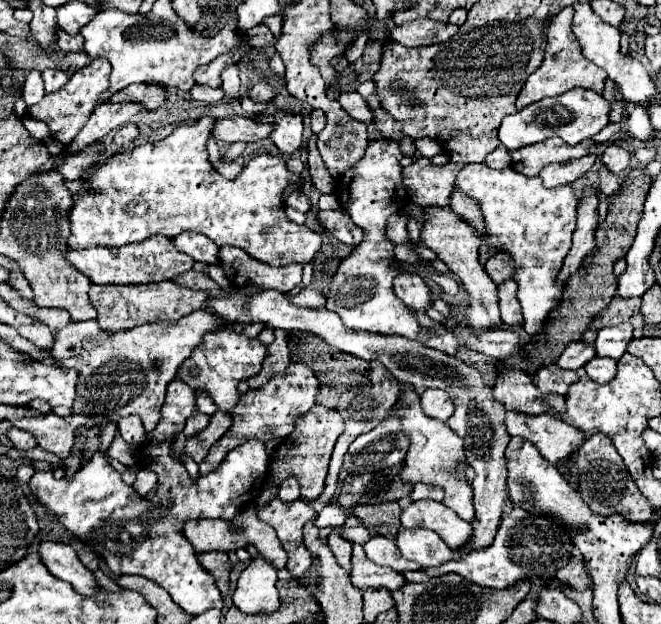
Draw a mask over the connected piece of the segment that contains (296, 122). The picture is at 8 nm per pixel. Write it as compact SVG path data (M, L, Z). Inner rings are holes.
M274 110L262 114L244 114L256 122L272 122L276 130L270 134L272 142L284 154L296 154L302 146L302 116L292 110Z

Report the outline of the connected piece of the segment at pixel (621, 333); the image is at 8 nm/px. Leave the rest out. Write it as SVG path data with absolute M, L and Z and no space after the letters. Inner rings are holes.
M616 324L602 328L594 344L598 356L608 356L618 360L626 352L630 340L632 340L632 324Z

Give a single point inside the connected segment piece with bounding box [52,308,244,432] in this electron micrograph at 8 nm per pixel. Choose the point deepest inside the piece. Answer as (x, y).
(127, 371)

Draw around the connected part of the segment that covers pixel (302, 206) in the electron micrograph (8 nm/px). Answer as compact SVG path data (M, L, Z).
M292 192L292 194L288 196L286 204L288 204L288 206L292 206L294 210L302 212L302 214L306 214L306 212L310 210L310 200L308 200L302 192Z

